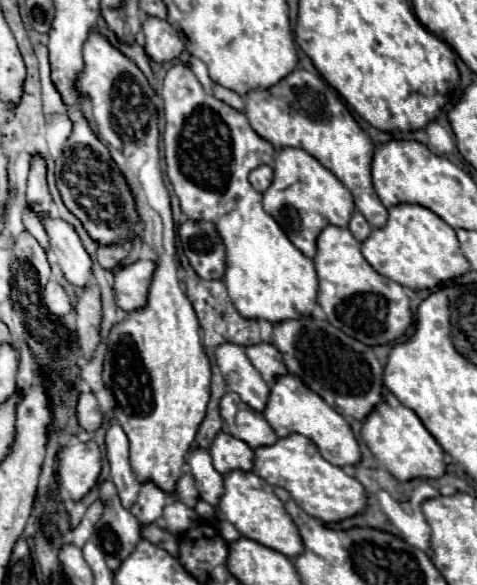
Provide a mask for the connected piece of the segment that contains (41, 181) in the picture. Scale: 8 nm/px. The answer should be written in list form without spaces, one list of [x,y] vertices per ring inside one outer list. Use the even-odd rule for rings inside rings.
[[[42,155],[32,157],[28,187],[26,187],[26,201],[36,211],[38,217],[42,217],[42,213],[48,213],[50,209],[52,197],[50,197],[48,181],[46,181],[46,159]]]

